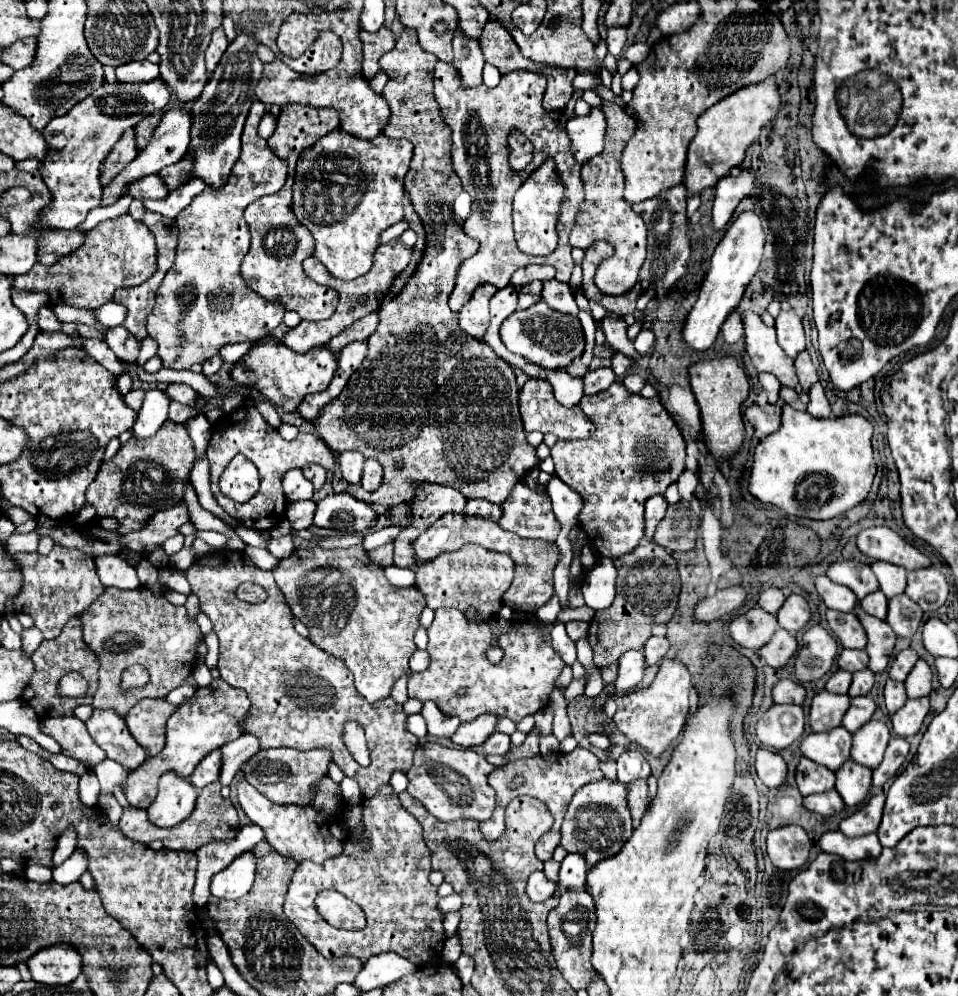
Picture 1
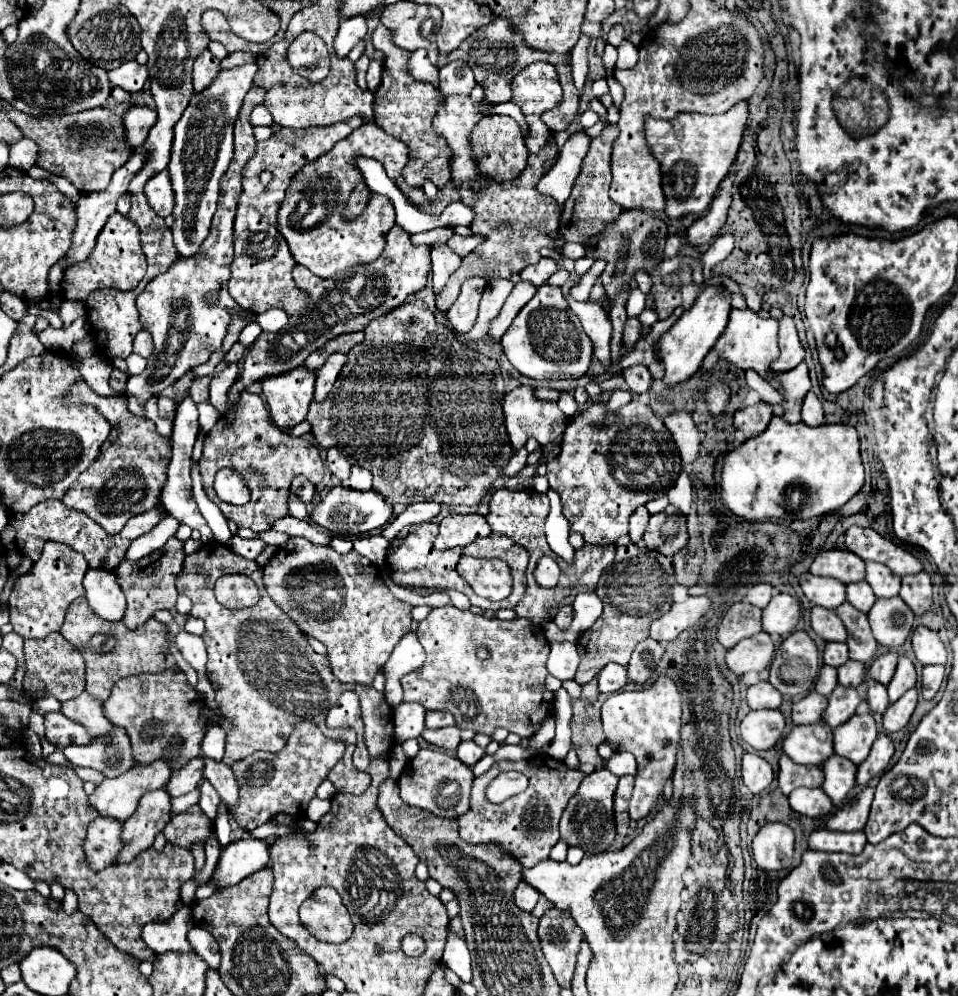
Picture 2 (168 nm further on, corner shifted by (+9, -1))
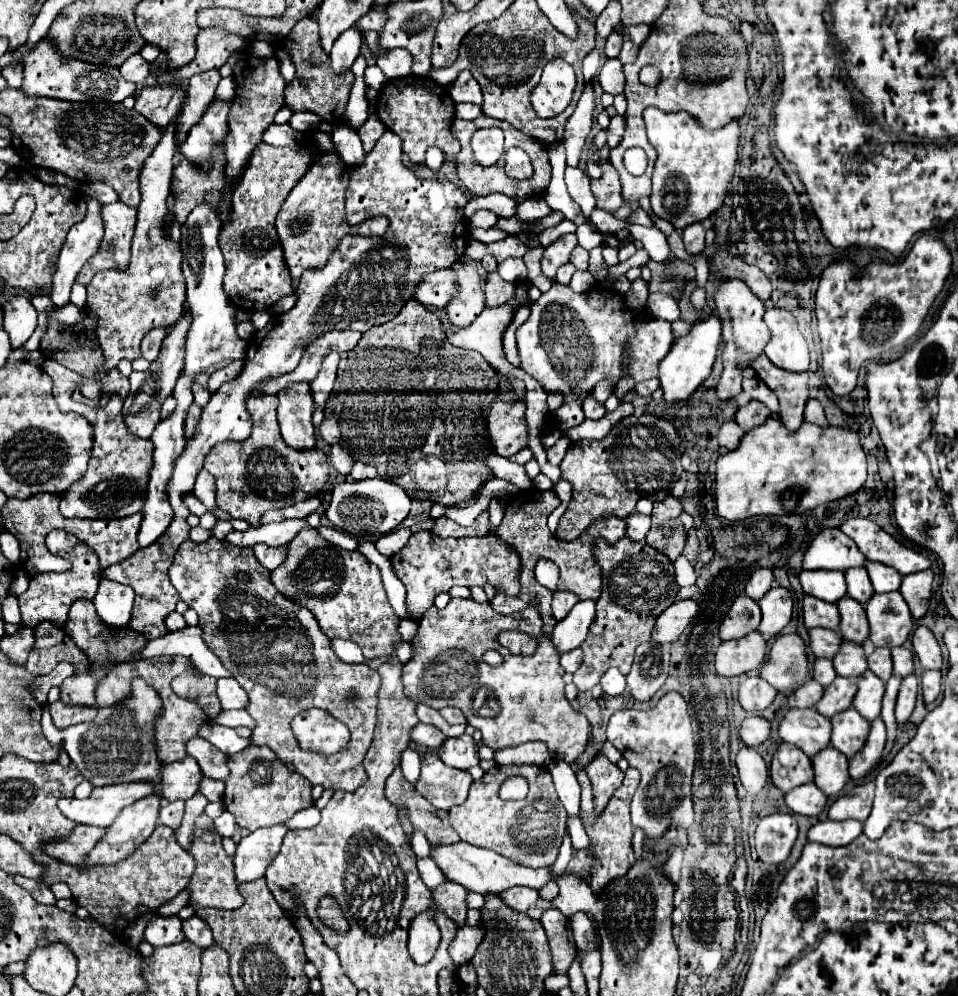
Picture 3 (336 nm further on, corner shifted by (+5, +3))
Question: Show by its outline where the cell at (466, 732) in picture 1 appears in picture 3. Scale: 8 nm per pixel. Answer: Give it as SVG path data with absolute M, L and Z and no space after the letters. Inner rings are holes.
M417 723L411 729L411 741L415 741L421 747L427 747L427 749L439 749L439 745L445 741L445 735L441 731L437 731L437 727L433 727L433 725Z

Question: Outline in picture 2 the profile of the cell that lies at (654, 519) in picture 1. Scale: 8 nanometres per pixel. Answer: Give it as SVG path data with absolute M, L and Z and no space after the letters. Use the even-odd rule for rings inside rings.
M641 505L641 507L631 515L631 521L629 521L629 537L631 537L633 543L639 543L639 541L641 541L643 531L647 529L649 517L651 517L651 513L645 509L645 505Z

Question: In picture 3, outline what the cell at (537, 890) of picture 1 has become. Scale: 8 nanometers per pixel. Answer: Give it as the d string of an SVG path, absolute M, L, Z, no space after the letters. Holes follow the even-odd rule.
M511 887L501 893L501 899L505 901L507 907L511 907L515 911L527 911L529 907L533 907L537 903L539 895L535 889L529 889L529 887Z

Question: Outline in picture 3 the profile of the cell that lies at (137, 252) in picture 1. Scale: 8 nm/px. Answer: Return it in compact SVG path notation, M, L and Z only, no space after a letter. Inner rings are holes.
M115 201L101 207L101 219L105 235L91 265L97 261L97 271L103 269L127 269L131 257L131 237L137 221L137 209Z

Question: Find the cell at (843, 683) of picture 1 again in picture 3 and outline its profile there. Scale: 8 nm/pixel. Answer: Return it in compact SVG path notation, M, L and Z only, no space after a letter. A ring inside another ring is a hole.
M815 659L815 663L813 663L813 679L815 679L819 685L827 687L827 685L831 685L831 681L833 681L835 677L837 677L837 673L835 673L835 669L833 669L831 659Z

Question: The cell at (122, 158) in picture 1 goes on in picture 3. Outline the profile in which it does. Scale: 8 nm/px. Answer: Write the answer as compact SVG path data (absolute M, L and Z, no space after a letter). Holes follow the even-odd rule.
M173 83L165 87L163 85L143 87L135 95L135 111L147 117L151 123L159 125L159 129L165 129L179 115L185 93L187 93L185 83Z

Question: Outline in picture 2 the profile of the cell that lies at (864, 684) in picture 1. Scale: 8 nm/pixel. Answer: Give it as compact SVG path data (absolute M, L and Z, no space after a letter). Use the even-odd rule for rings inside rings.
M847 661L847 665L839 667L839 685L843 687L857 687L863 683L865 677L865 665L857 661Z

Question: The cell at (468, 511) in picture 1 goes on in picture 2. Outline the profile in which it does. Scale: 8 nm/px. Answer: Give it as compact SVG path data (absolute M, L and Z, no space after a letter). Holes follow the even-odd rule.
M479 513L469 515L447 515L439 523L439 535L435 539L435 549L451 549L457 545L469 545L471 541L491 533L485 517ZM445 537L453 541L445 541Z

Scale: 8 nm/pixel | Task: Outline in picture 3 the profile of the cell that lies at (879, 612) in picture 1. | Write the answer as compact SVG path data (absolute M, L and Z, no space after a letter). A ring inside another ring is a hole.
M853 567L845 571L845 581L847 581L847 595L853 597L855 601L867 603L869 597L875 593L871 589L871 581L869 575L865 571L865 567Z

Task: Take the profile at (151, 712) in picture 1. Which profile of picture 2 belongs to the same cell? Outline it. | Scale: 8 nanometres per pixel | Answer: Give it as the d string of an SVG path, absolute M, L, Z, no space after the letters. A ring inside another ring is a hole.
M175 667L161 675L133 675L123 677L115 683L111 697L105 703L105 717L129 735L133 747L133 759L137 763L151 763L163 755L163 745L179 731L183 733L183 757L181 767L193 757L201 755L201 739L205 735L205 725L199 721L201 701L195 689L187 685L185 673Z

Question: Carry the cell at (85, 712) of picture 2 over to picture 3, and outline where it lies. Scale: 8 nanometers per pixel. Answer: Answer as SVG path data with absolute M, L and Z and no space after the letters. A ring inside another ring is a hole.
M79 673L67 677L61 683L61 701L69 705L95 705L95 685L97 681L91 673Z

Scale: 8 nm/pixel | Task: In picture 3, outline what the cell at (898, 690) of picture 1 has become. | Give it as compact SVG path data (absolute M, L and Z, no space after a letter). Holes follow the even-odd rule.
M871 671L863 673L863 677L857 679L857 693L853 699L853 707L867 719L873 721L879 715L881 709L881 699L883 699L883 689L885 683L879 681Z

